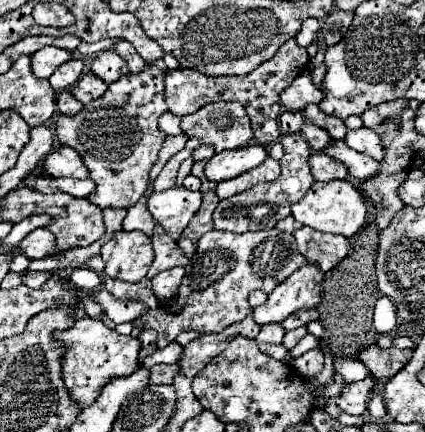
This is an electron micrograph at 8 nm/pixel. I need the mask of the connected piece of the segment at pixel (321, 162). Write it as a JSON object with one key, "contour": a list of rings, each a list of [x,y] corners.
{"contour":[[[314,153],[310,157],[310,169],[316,181],[334,181],[334,179],[346,179],[348,169],[344,163],[328,157],[326,153]]]}

